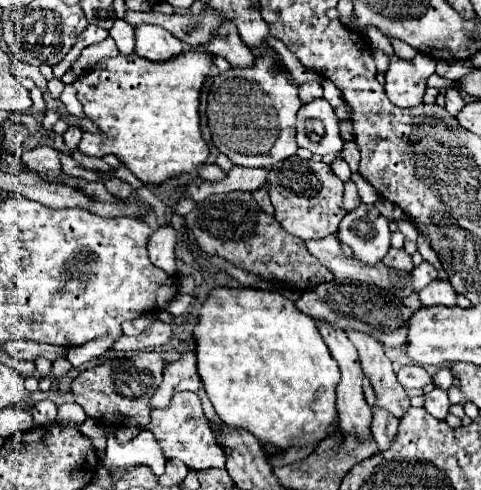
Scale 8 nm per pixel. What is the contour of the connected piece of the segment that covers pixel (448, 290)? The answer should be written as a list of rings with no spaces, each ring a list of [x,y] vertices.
[[[440,279],[434,281],[434,285],[428,285],[426,289],[422,289],[418,297],[424,307],[432,307],[432,305],[454,307],[456,305],[456,291],[452,289],[448,281],[440,281]]]

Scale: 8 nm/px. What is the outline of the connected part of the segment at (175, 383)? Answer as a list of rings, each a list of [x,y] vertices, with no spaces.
[[[186,351],[178,361],[168,363],[164,369],[164,379],[158,385],[154,397],[150,399],[150,407],[166,407],[170,397],[178,391],[198,391],[202,385],[200,375],[196,371],[196,355],[194,351]]]

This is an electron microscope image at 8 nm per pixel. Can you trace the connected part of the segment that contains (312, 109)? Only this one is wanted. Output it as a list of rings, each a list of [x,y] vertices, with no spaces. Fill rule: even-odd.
[[[320,97],[302,105],[296,121],[296,143],[316,155],[338,153],[342,149],[342,137],[338,131],[338,119],[332,105]]]

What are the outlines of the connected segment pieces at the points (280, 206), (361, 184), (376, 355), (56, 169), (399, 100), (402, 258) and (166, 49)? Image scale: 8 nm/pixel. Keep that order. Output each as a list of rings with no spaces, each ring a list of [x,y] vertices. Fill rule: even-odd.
[[[294,161],[290,165],[278,163],[268,169],[268,193],[276,209],[274,217],[284,231],[300,239],[320,239],[338,231],[346,211],[342,209],[344,183],[322,161]]]
[[[359,172],[354,175],[353,181],[357,186],[358,194],[360,195],[362,203],[373,205],[379,200],[379,195],[374,187],[372,187],[372,185],[370,185],[370,183],[368,183]]]
[[[346,331],[348,339],[354,343],[360,355],[364,375],[370,379],[376,393],[376,407],[390,411],[394,417],[400,417],[410,407],[410,397],[398,385],[396,373],[388,357],[382,351],[382,345],[374,337],[360,331]]]
[[[36,147],[22,155],[22,161],[28,171],[40,175],[46,181],[56,181],[62,175],[58,151],[52,147]]]
[[[366,29],[366,37],[372,47],[382,49],[390,59],[390,65],[386,69],[386,85],[384,85],[388,99],[396,107],[420,105],[422,97],[428,89],[426,81],[436,69],[434,59],[424,53],[418,53],[410,61],[400,59],[392,49],[390,39],[382,37],[382,33],[378,33],[378,29]]]
[[[390,249],[382,263],[396,271],[412,271],[412,257],[404,249]]]
[[[136,25],[136,55],[150,59],[150,61],[166,61],[168,57],[176,57],[184,51],[184,43],[178,41],[172,33],[158,25]]]

